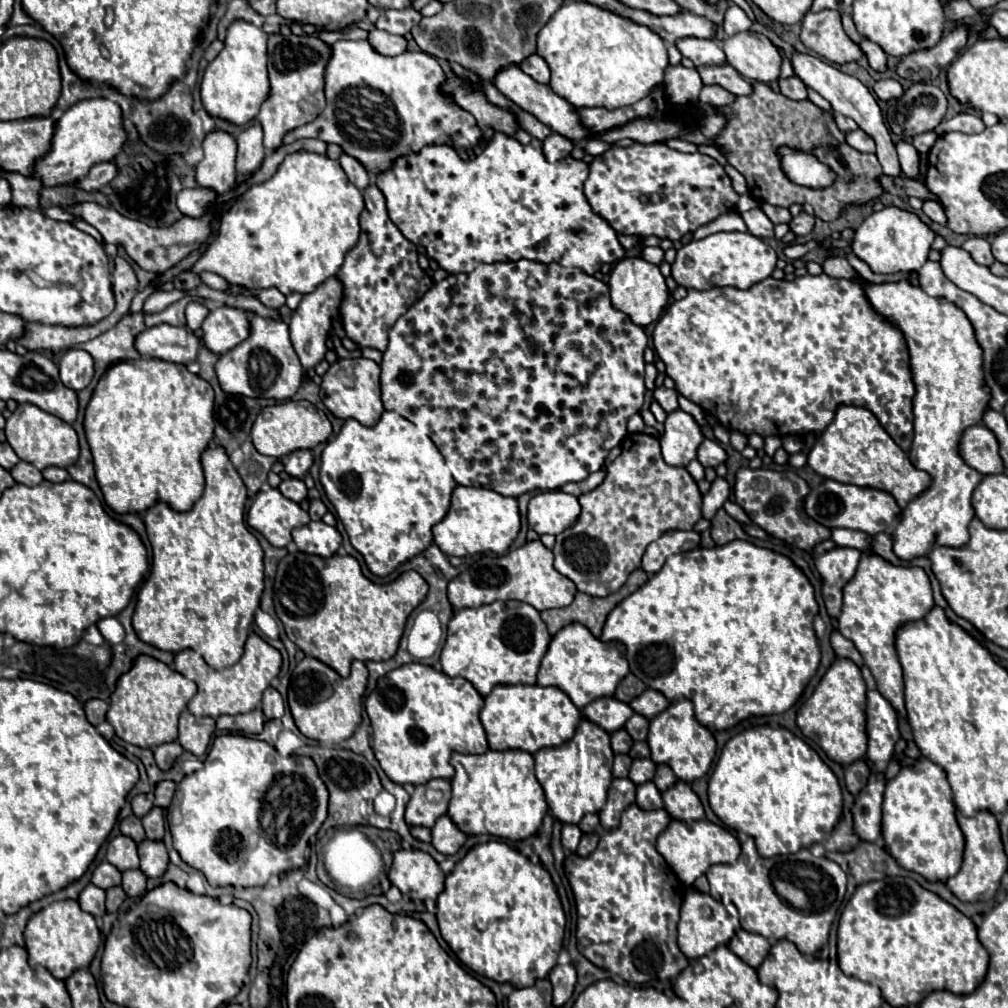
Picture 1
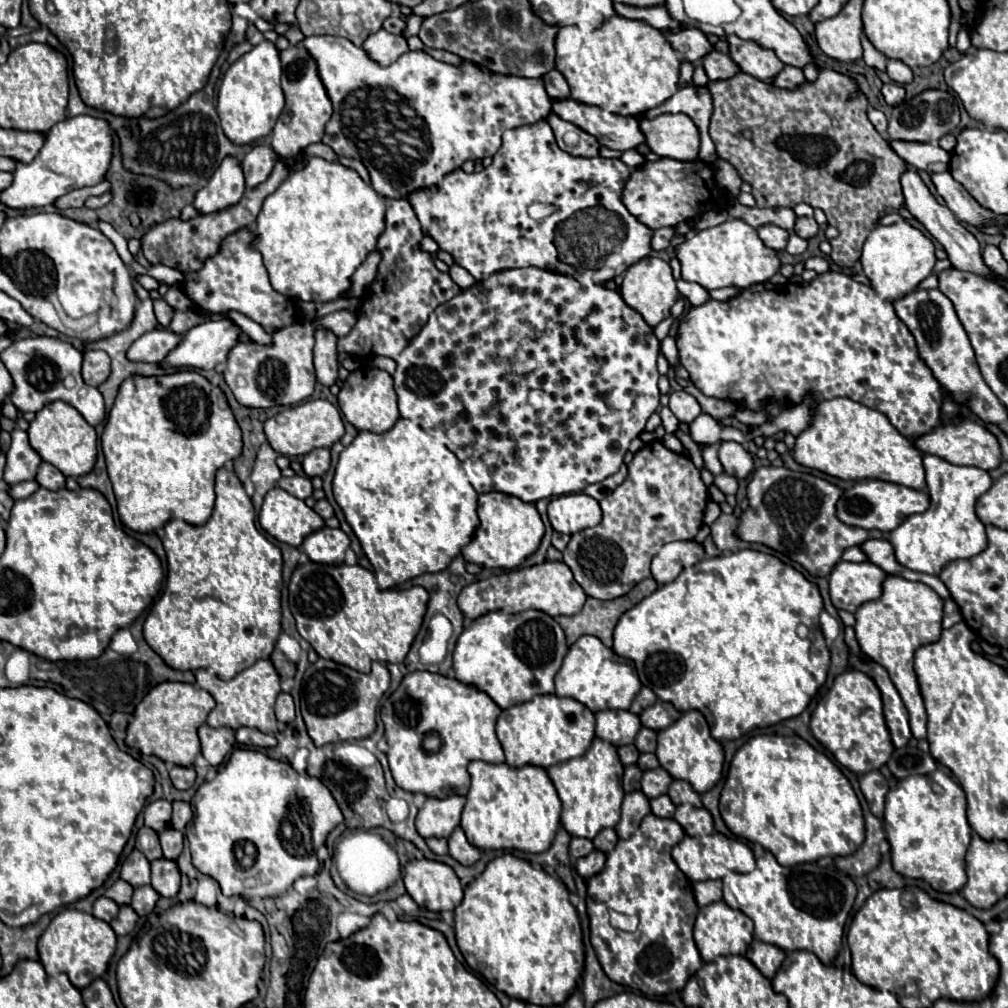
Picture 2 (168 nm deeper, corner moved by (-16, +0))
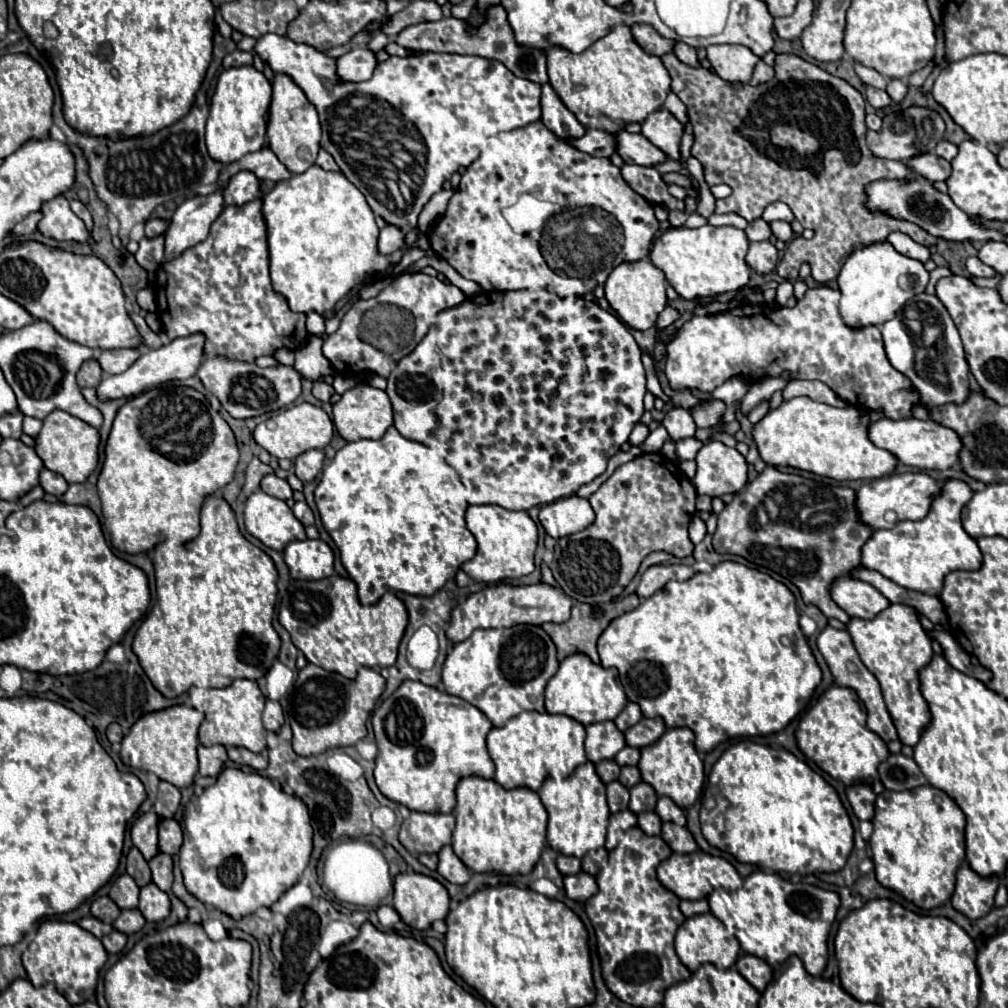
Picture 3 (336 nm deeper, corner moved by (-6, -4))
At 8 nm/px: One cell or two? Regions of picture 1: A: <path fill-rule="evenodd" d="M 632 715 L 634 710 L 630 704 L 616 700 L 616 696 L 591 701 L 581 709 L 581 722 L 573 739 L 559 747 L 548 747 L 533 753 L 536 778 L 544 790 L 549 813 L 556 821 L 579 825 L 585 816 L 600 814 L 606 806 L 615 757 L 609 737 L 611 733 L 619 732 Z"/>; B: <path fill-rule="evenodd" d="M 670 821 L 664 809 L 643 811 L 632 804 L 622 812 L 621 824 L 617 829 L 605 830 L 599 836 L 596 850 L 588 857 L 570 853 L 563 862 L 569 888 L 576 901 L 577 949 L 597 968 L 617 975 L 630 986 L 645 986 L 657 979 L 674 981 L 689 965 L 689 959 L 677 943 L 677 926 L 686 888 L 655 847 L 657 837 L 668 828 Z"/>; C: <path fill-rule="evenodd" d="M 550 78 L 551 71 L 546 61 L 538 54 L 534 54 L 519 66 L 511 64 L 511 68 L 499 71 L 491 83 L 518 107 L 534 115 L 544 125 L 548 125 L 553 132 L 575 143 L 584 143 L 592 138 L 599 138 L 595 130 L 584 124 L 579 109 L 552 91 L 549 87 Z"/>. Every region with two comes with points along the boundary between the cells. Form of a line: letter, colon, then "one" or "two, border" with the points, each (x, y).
A: two, border (581, 718), (589, 720), (609, 734)
B: one
C: two, border (519, 65), (519, 68), (534, 80), (548, 84)

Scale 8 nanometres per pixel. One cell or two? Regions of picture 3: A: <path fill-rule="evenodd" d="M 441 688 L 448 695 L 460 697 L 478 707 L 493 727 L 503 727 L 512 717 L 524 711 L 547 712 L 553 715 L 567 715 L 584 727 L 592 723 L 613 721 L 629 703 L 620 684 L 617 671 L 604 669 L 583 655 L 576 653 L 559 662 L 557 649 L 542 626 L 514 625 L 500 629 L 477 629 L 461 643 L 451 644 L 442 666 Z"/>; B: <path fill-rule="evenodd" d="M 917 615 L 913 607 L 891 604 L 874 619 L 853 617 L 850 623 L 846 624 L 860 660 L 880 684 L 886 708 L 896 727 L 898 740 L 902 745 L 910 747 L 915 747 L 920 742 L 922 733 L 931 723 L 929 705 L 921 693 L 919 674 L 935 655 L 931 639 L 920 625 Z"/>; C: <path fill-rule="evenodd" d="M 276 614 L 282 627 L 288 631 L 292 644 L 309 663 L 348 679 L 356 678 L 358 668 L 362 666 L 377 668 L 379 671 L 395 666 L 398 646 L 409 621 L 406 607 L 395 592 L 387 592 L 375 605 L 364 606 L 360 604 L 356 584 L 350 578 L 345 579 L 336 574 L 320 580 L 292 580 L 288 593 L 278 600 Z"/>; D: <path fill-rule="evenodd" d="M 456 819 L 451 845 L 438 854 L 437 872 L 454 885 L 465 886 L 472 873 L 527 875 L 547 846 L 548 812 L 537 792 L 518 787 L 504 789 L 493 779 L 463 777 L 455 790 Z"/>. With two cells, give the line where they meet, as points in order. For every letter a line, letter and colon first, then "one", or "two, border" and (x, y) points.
A: two, border (559, 662), (557, 669), (544, 687), (545, 711)
B: one
C: one
D: two, border (451, 845), (453, 853), (472, 872)

